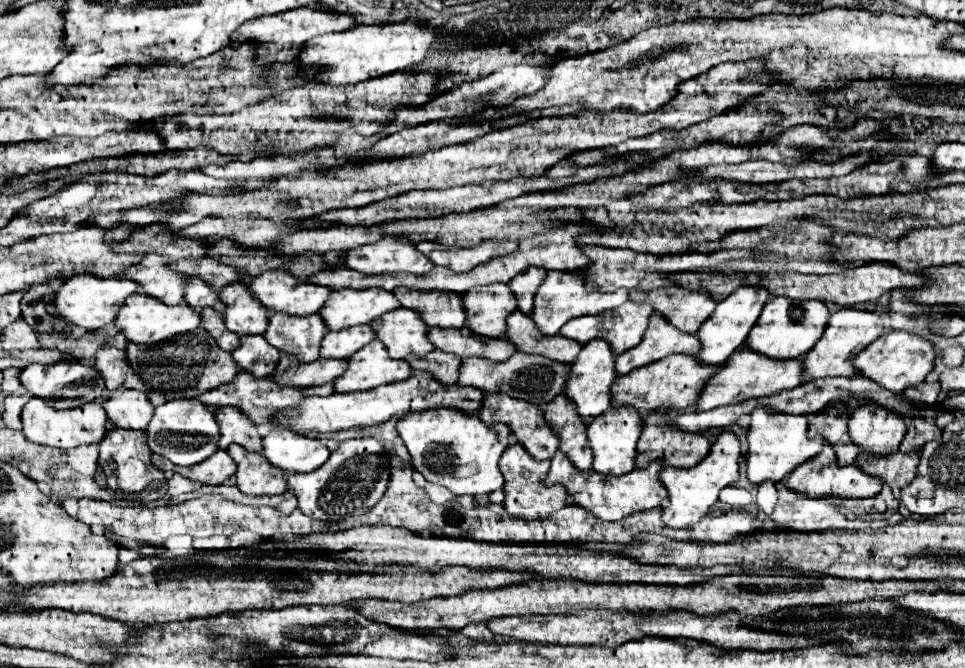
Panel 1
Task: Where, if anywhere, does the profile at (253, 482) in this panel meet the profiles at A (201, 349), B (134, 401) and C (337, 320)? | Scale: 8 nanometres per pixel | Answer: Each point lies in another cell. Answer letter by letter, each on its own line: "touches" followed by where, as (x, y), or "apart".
A: apart
B: apart
C: apart

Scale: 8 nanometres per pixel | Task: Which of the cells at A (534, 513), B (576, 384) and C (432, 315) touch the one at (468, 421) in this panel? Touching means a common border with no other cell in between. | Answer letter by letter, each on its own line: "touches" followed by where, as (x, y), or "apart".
A: touches (498, 465)
B: apart
C: apart

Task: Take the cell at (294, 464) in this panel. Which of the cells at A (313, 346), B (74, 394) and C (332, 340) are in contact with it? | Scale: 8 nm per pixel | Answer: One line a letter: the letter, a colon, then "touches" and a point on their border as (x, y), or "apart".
A: apart
B: apart
C: apart

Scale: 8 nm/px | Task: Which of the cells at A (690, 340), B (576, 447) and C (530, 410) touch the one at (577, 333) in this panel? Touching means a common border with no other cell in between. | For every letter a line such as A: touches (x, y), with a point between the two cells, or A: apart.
A: touches (641, 338)
B: apart
C: apart

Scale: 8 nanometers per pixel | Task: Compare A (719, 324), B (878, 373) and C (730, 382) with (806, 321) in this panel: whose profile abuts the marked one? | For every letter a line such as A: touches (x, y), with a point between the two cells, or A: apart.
A: touches (756, 321)
B: apart
C: touches (768, 355)

